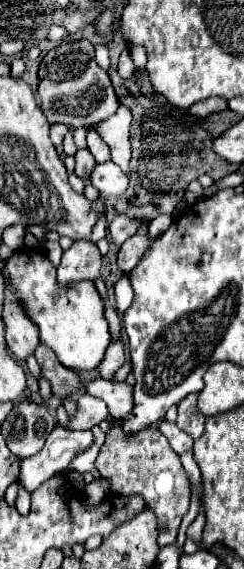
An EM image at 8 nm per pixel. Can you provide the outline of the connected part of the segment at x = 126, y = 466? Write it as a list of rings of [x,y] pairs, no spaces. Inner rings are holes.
[[[121,425],[111,427],[105,445],[95,461],[97,471],[111,483],[113,495],[141,495],[145,505],[151,507],[159,521],[159,547],[171,545],[177,539],[177,531],[183,515],[189,509],[189,479],[179,463],[179,455],[169,447],[165,435],[153,425],[131,437],[125,437]]]

